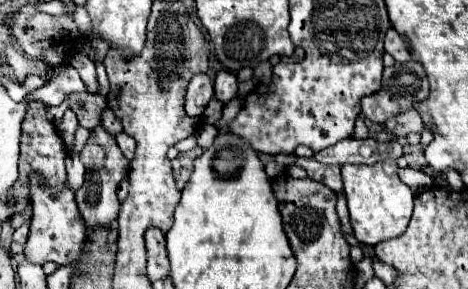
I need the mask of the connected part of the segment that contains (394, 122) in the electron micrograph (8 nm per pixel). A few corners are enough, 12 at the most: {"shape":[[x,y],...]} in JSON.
{"shape":[[414,108],[386,120],[396,138],[424,130]]}

